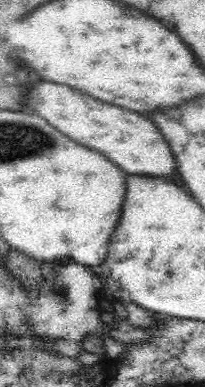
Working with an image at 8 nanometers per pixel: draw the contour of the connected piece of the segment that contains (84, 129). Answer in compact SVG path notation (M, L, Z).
M54 82L36 84L26 96L24 106L32 114L44 118L58 132L66 134L70 140L103 154L114 166L118 166L120 170L124 168L124 172L128 174L162 177L172 176L176 170L172 152L164 142L162 134L156 130L152 122L148 122L144 116L136 112L98 102L88 94Z

